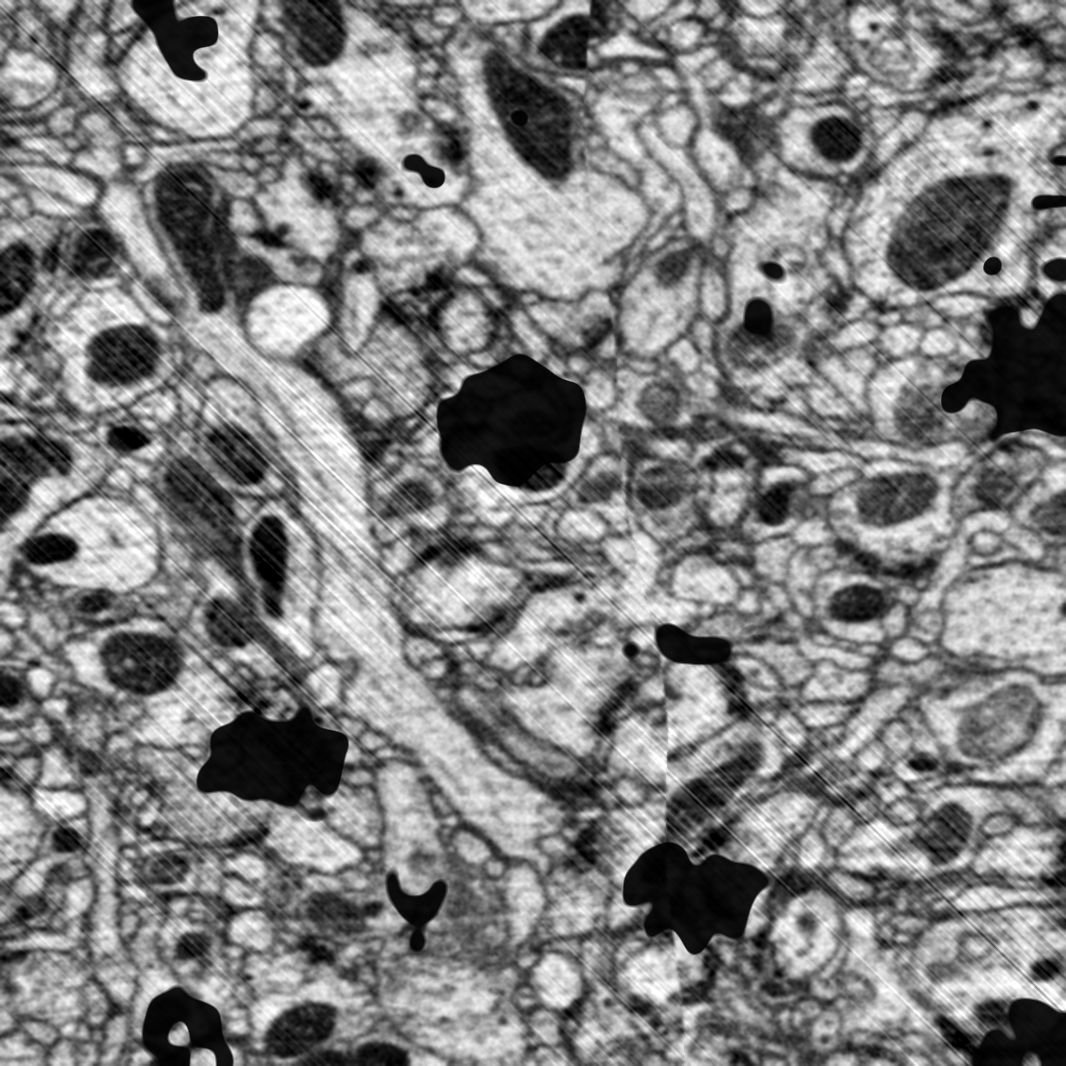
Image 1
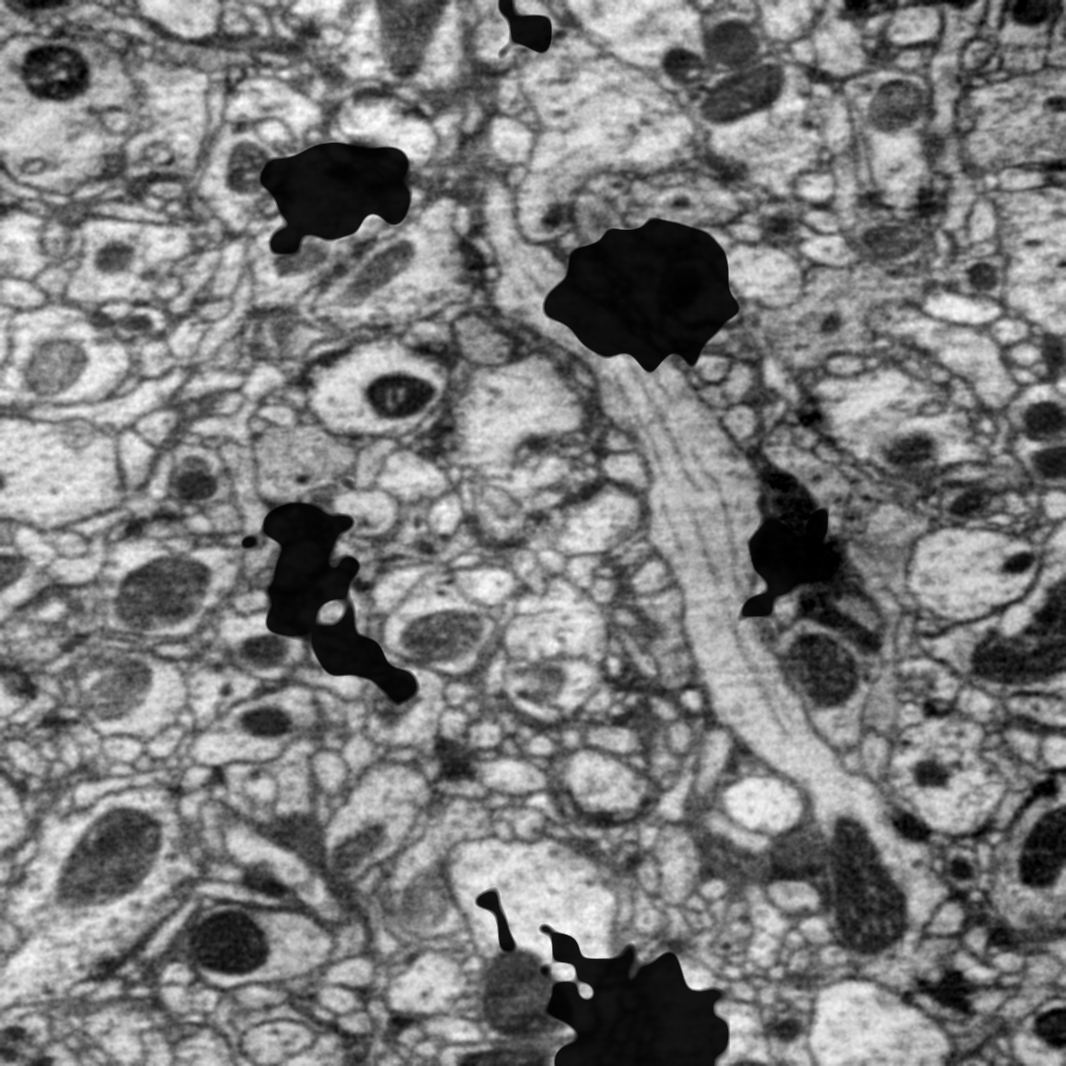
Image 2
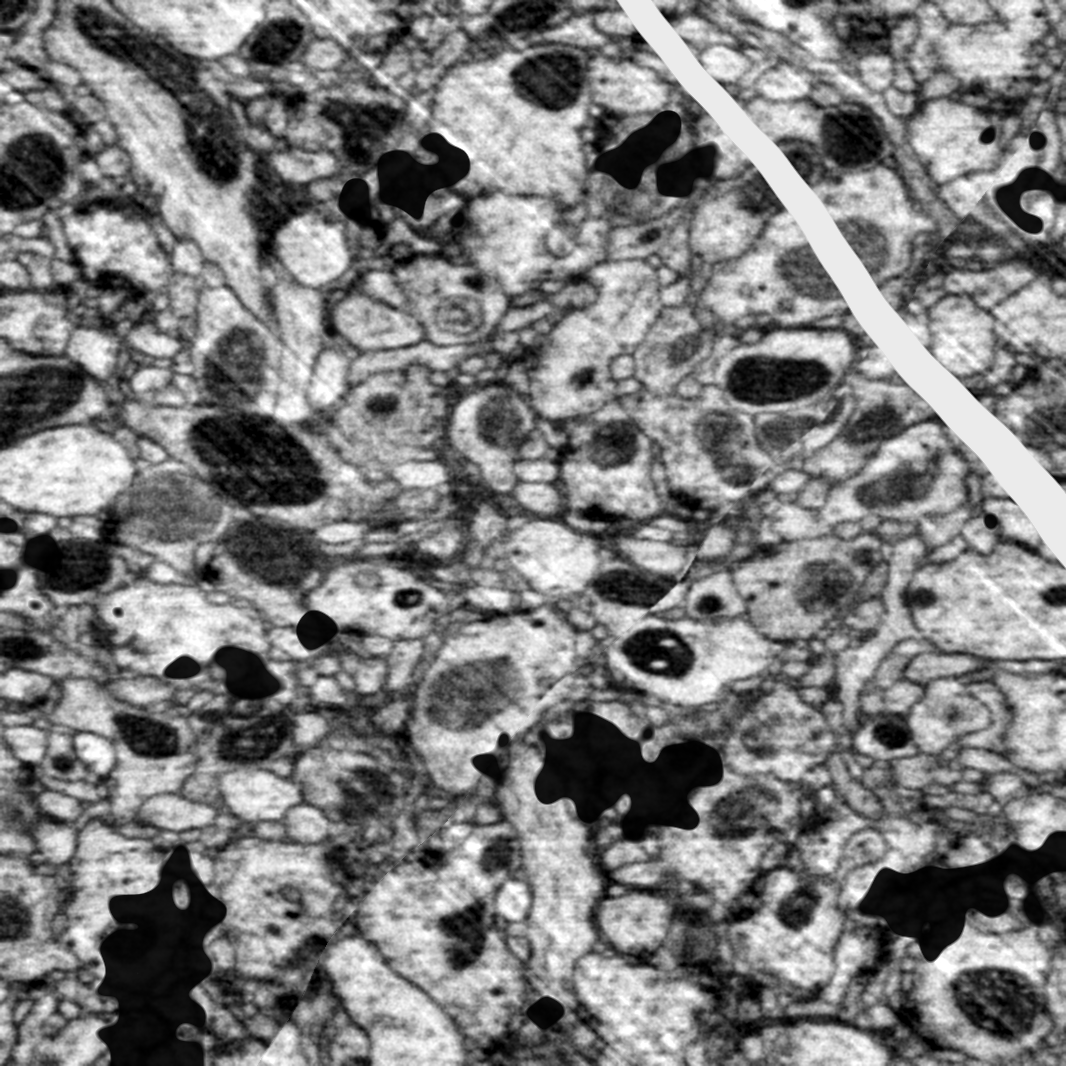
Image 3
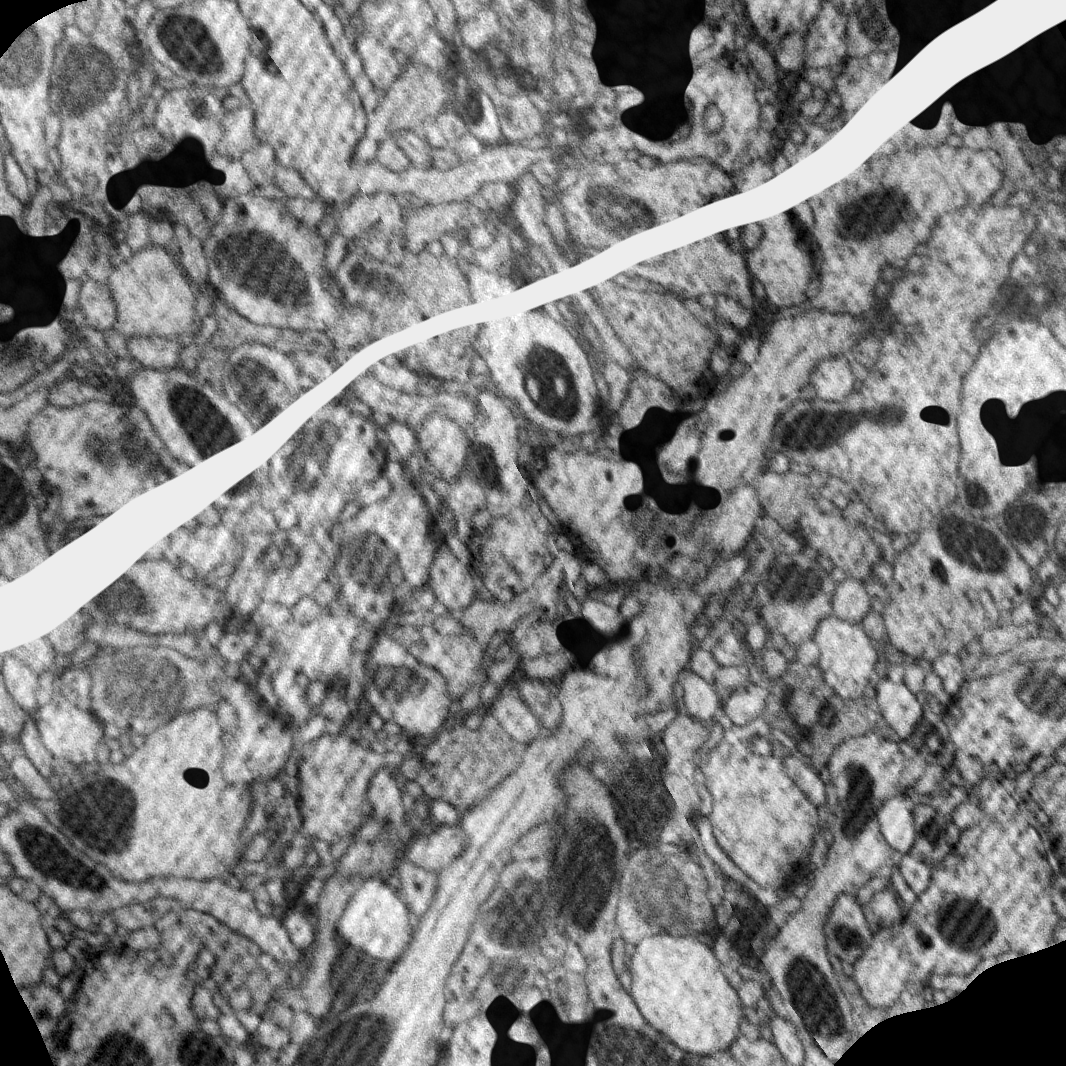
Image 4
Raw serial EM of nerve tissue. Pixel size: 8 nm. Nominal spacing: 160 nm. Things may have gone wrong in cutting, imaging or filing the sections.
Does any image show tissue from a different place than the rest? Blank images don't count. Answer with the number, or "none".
none

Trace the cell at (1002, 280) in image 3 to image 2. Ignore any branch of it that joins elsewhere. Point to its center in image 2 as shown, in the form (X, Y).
(124, 748)

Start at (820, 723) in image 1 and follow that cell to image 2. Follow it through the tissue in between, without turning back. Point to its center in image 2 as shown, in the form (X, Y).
(203, 383)

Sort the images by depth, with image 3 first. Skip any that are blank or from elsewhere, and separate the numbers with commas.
3, 4, 2, 1

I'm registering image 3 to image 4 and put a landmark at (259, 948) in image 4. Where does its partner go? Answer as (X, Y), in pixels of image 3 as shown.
(346, 145)

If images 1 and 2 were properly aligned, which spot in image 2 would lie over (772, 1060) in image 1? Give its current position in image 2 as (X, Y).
(281, 26)

